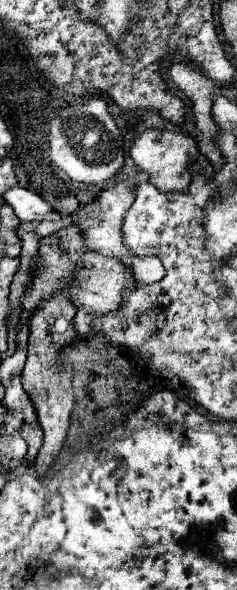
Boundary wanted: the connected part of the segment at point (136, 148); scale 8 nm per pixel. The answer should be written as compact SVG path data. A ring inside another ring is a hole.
M151 128L145 130L131 146L129 156L133 158L135 166L145 170L149 174L149 182L155 184L161 192L177 192L177 190L187 190L189 182L191 182L191 174L187 170L187 160L191 156L195 156L197 160L203 160L203 156L197 150L197 144L193 138L175 132L175 130L167 130L167 128Z

